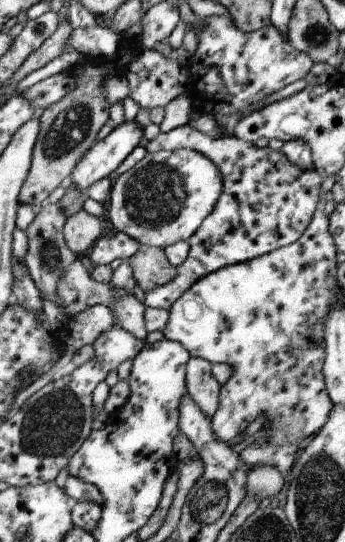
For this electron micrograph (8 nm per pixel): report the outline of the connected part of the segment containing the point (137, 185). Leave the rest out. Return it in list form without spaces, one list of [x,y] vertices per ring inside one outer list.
[[[180,148],[174,152],[160,150],[149,152],[134,168],[116,179],[110,190],[107,213],[116,231],[129,234],[141,244],[165,249],[194,237],[203,222],[214,212],[222,194],[224,194],[222,172],[208,156],[190,148]]]

